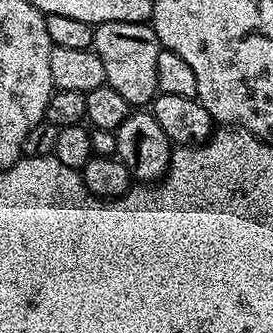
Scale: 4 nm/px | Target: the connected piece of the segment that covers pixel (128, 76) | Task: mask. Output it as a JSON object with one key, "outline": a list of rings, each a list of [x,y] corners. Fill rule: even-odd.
{"outline":[[[103,22],[93,31],[91,49],[103,62],[105,85],[115,88],[130,108],[148,107],[158,95],[155,71],[162,48],[152,25],[144,22]]]}

